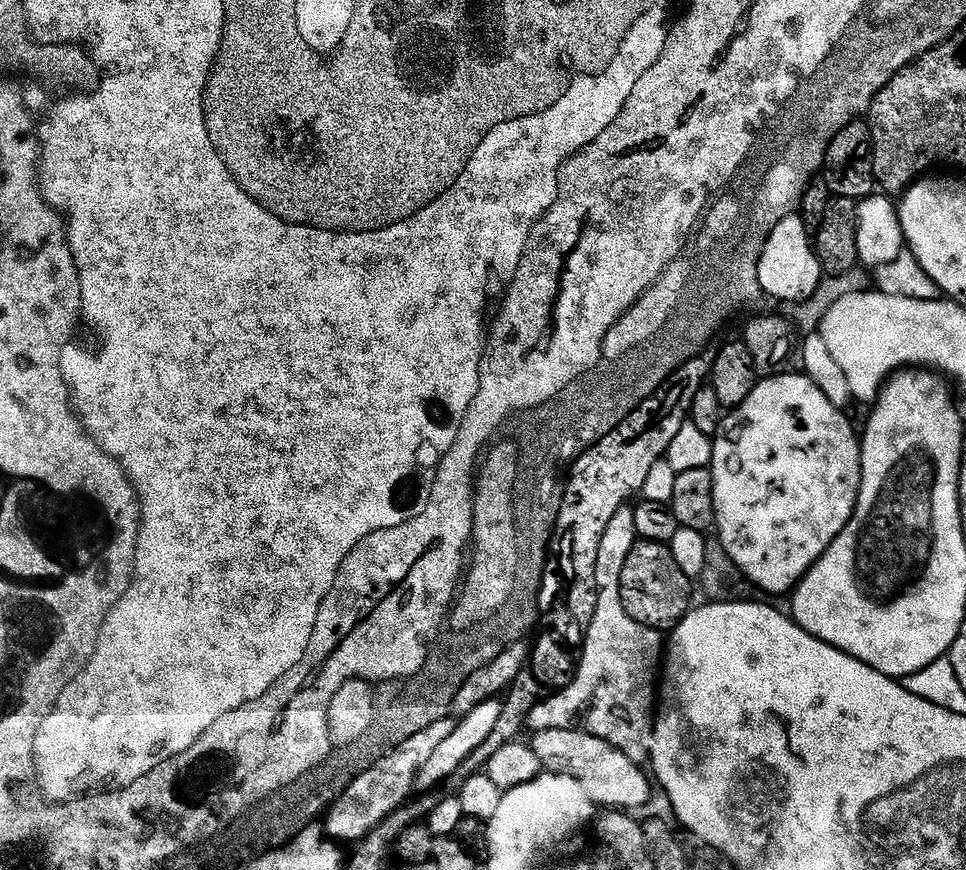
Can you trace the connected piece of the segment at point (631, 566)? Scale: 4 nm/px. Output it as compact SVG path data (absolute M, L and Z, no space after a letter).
M638 538L630 546L626 562L622 562L620 597L626 614L630 614L634 622L642 622L646 626L661 630L671 629L688 613L693 603L692 588L694 592L693 581L686 574L682 574L667 543Z

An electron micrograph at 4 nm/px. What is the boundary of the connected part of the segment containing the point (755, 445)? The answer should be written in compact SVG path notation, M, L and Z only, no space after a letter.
M784 370L779 374L757 379L750 394L746 394L746 398L742 398L740 404L723 413L720 426L711 437L712 459L710 463L714 510L716 511L714 532L720 537L720 544L726 550L726 554L734 558L736 565L742 569L744 575L756 585L757 589L764 591L765 588L768 592L785 591L784 593L787 593L795 585L797 579L808 571L809 566L828 549L830 542L842 530L842 526L846 526L856 505L856 495L860 489L860 441L857 429L856 432L852 429L851 422L843 416L845 413L835 408L830 398L826 398L826 394L822 394L822 390L818 390L818 386L814 386L814 382L810 382L808 376L799 371L796 371L797 373L788 371Z

